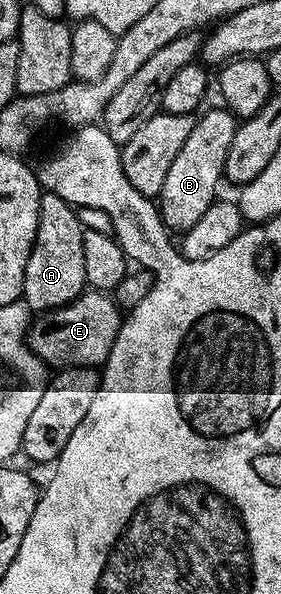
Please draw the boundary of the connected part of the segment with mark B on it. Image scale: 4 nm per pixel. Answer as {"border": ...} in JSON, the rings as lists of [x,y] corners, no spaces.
{"border":[[[227,108],[208,109],[197,117],[195,127],[191,127],[191,135],[187,135],[187,143],[183,143],[179,155],[175,155],[171,162],[159,198],[161,222],[166,229],[177,235],[183,235],[191,227],[195,227],[207,207],[211,207],[218,200],[217,184],[222,184],[227,150],[231,147],[231,139],[235,139],[239,124],[239,119]]]}

